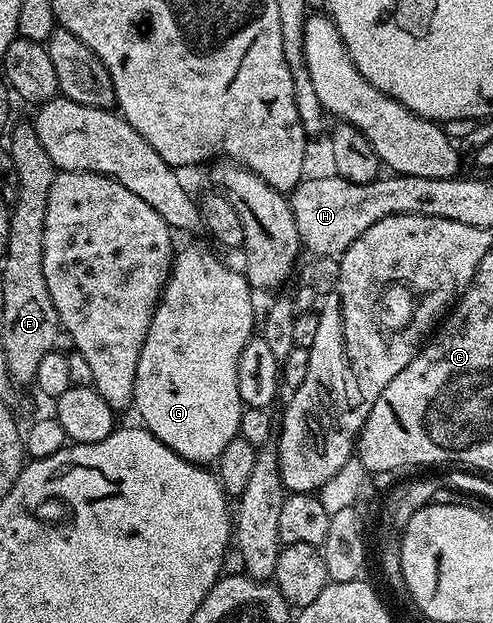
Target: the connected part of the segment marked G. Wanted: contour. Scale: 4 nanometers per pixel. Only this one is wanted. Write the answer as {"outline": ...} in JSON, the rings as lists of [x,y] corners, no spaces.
{"outline":[[[192,243],[181,251],[179,248],[138,357],[134,411],[140,414],[139,422],[158,437],[162,445],[174,449],[178,457],[191,463],[215,464],[222,449],[226,449],[226,445],[230,445],[230,441],[240,433],[240,418],[245,404],[240,402],[238,361],[242,357],[242,349],[246,349],[249,339],[253,338],[252,326],[257,326],[258,315],[256,319],[256,311],[252,308],[253,288],[237,268],[236,271],[200,243]]]}

